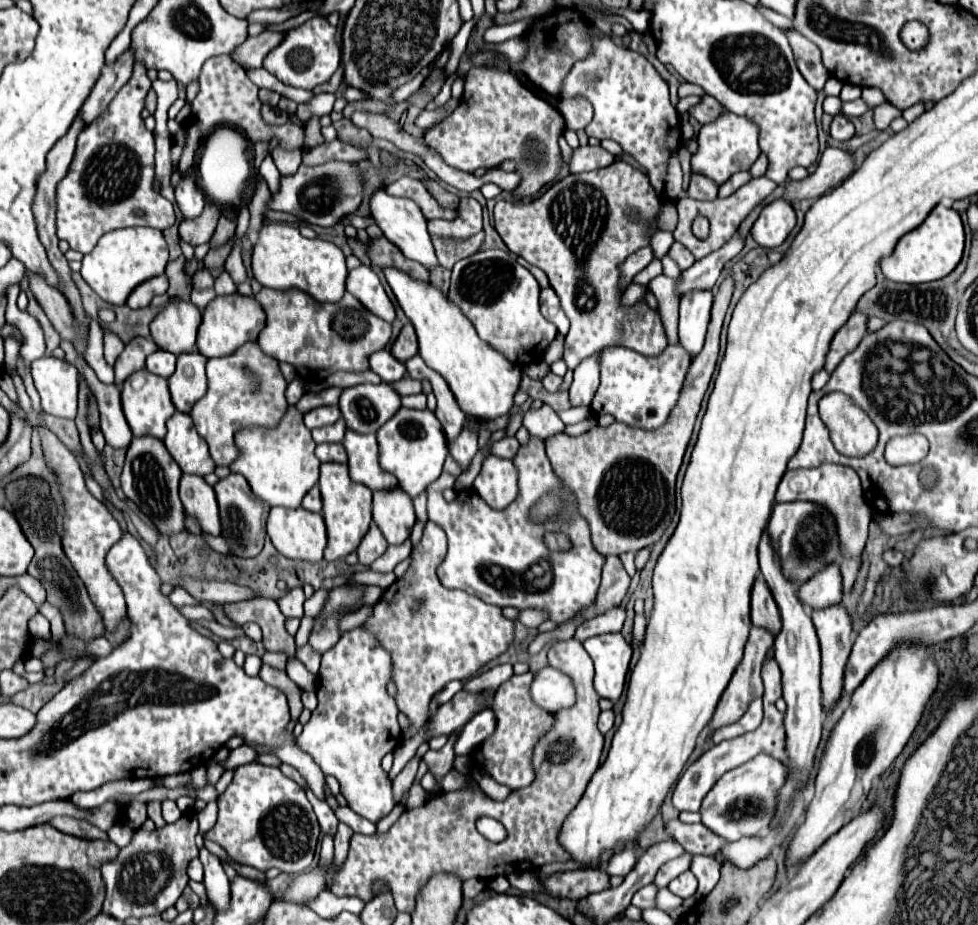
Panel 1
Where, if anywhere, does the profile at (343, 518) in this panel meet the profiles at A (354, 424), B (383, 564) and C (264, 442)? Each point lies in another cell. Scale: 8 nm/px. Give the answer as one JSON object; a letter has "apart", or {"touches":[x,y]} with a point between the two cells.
{"A":"apart","B":"apart","C":{"touches":[319,473]}}

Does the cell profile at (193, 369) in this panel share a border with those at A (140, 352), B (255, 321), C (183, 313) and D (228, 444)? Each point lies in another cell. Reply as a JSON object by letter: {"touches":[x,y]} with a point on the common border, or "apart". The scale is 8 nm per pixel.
{"A":"apart","B":{"touches":[201,353]},"C":{"touches":[186,353]},"D":{"touches":[207,386]}}

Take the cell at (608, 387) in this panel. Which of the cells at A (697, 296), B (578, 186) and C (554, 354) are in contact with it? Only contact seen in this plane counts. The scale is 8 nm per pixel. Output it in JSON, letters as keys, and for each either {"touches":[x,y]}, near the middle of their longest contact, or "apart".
{"A":{"touches":[685,348]},"B":{"touches":[634,350]},"C":"apart"}

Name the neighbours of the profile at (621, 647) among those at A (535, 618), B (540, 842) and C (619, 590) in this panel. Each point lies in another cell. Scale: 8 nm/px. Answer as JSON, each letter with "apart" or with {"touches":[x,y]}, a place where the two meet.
{"A":"apart","B":{"touches":[593,669]},"C":"apart"}

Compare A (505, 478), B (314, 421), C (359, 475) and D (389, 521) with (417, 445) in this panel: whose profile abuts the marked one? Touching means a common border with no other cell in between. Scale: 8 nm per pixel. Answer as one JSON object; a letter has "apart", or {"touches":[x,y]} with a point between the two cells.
{"A":"apart","B":"apart","C":{"touches":[381,465]},"D":{"touches":[405,492]}}

